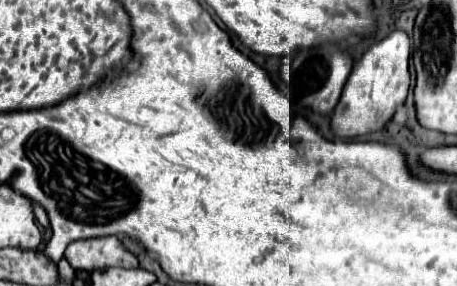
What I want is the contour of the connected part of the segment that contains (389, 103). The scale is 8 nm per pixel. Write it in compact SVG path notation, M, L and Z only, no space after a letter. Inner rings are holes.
M392 30L386 38L374 42L364 56L354 64L342 98L332 114L332 130L340 138L354 138L384 128L384 124L394 116L398 104L406 100L410 88L410 38L404 30Z

